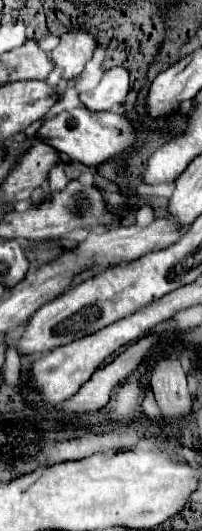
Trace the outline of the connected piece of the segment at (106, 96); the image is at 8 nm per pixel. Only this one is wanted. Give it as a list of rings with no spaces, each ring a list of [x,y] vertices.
[[[111,67],[97,87],[87,93],[81,93],[79,99],[91,111],[119,111],[129,93],[129,69]]]

